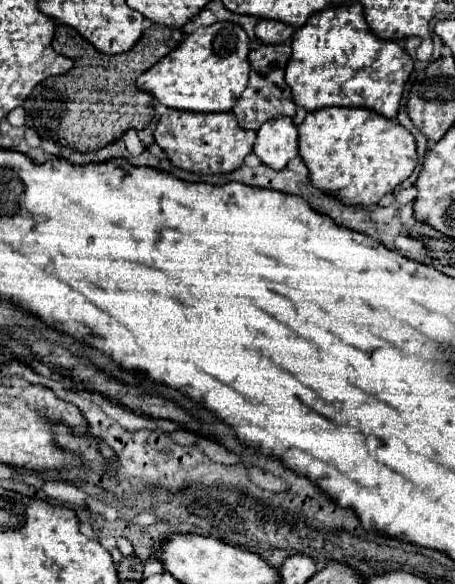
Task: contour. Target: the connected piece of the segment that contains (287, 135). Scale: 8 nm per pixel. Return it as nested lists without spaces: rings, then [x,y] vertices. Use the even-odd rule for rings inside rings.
[[[285,115],[267,121],[257,131],[253,153],[271,169],[281,171],[287,163],[297,157],[297,127]]]

